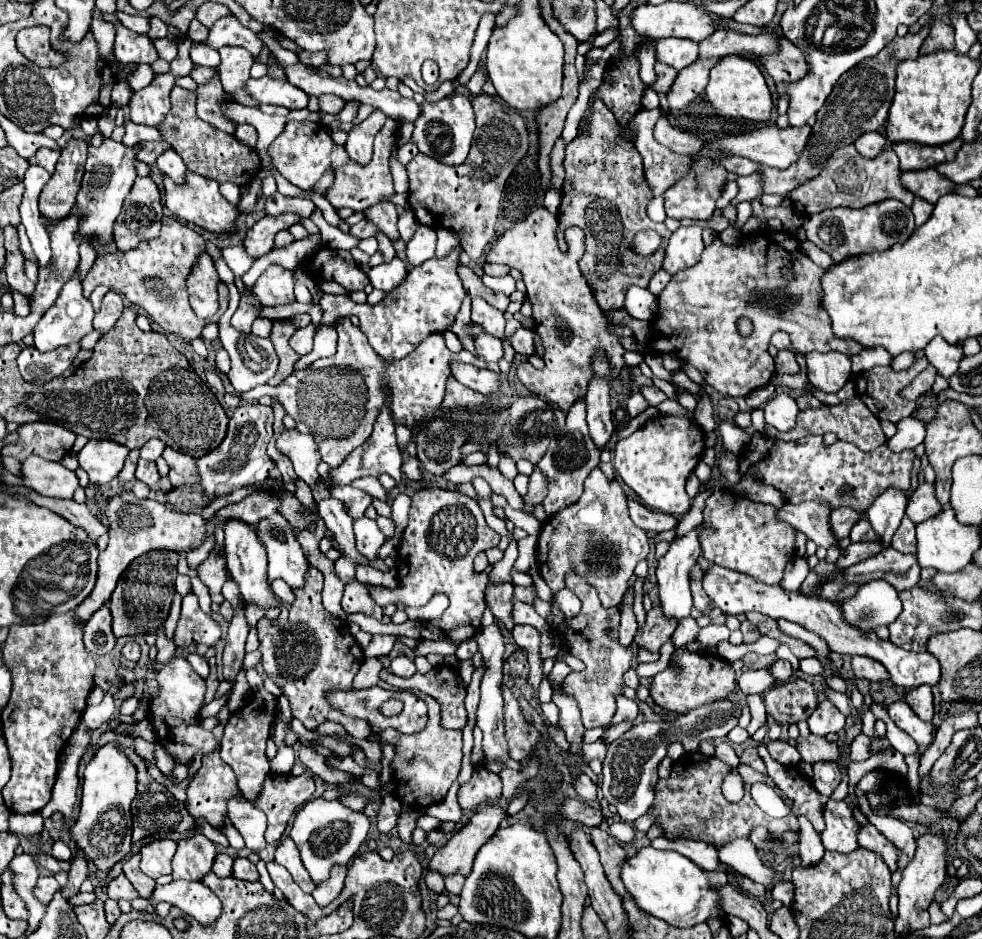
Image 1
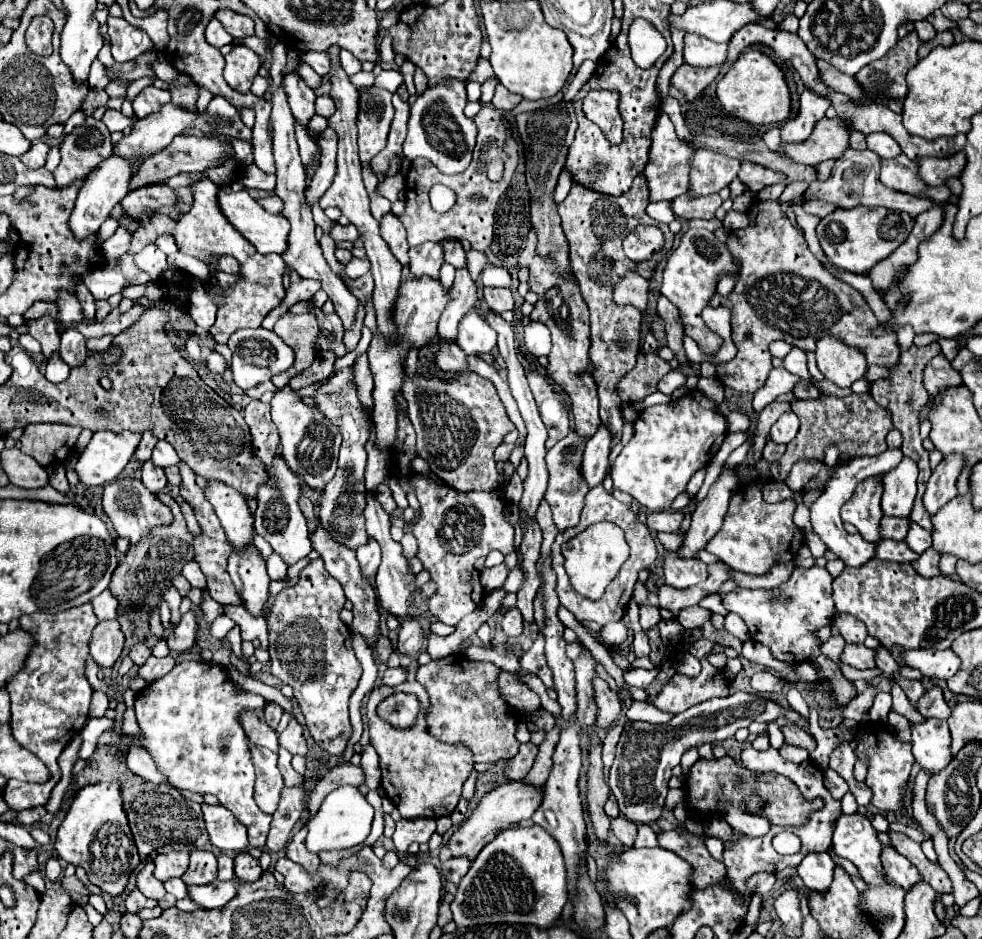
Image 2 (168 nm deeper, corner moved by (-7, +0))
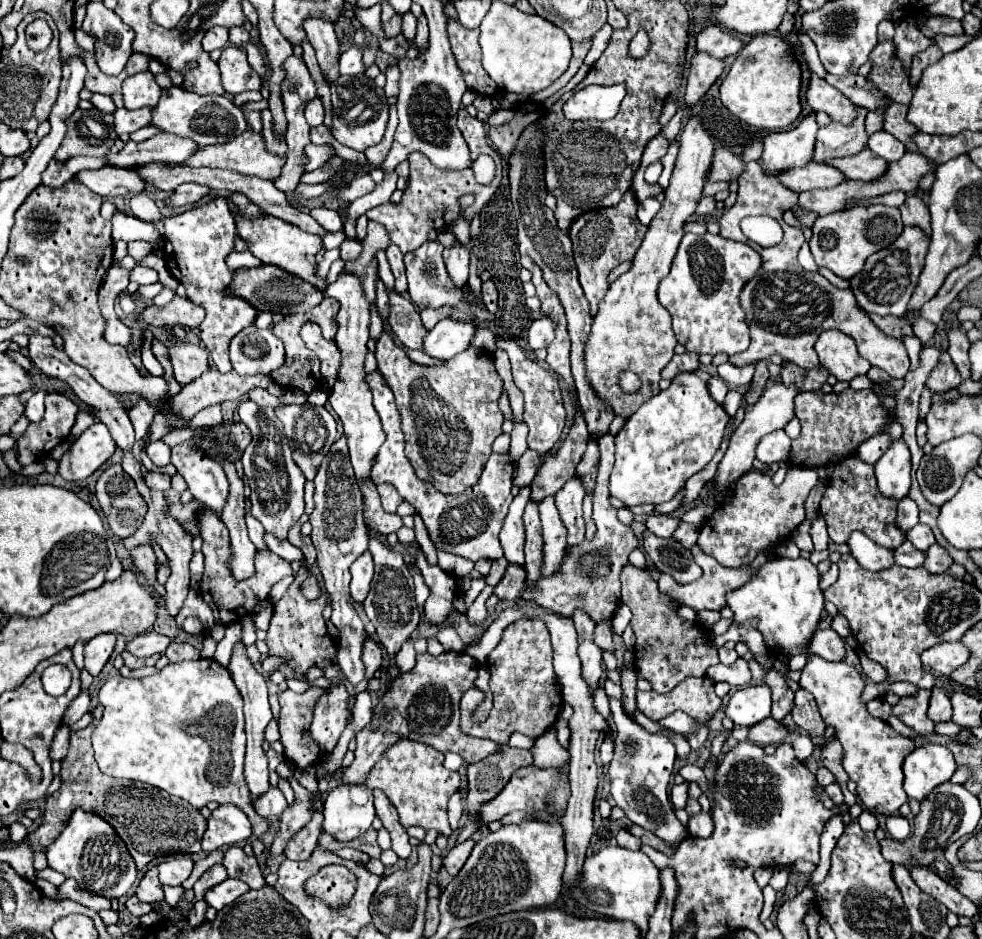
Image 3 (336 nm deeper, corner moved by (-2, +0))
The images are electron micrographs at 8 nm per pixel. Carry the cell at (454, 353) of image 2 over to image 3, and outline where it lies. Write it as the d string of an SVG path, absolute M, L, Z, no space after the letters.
M388 291L388 295L390 295L388 327L404 347L424 351L424 337L428 335L428 329L422 325L416 305L398 293Z

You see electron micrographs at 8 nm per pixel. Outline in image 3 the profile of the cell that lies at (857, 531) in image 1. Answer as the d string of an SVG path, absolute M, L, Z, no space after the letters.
M902 499L898 503L898 513L896 513L896 525L900 531L908 533L914 525L918 523L918 507L912 503L912 499Z

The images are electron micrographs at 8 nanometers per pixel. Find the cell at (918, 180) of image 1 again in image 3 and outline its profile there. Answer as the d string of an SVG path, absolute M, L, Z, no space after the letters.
M868 149L860 151L858 155L832 159L826 163L836 165L848 179L858 179L858 181L876 181L888 171L888 163L878 155L872 155L872 151Z

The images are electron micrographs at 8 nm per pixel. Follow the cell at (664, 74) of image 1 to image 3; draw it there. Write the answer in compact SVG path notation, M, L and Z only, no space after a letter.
M696 53L690 61L688 69L688 79L686 79L686 93L684 93L684 103L686 105L696 105L696 101L710 89L710 85L722 75L724 71L724 61L712 59L710 55Z

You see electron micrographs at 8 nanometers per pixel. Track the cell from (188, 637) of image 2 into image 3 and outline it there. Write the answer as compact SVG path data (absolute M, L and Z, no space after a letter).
M150 631L150 633L144 633L144 635L134 637L134 639L128 643L126 649L128 649L132 655L138 655L138 657L150 657L150 655L154 655L154 653L164 653L168 645L170 645L170 637Z

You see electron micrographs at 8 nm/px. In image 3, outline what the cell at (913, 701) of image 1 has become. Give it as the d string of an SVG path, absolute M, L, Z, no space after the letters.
M934 687L932 689L932 697L930 697L930 707L928 707L928 717L932 721L950 721L952 717L952 705L950 705L950 699L948 695Z

